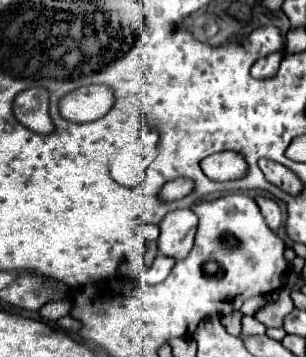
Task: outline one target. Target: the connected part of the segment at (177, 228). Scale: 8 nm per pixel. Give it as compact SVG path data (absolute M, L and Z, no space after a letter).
M172 210L158 224L160 236L156 240L158 254L174 260L184 258L194 242L196 216L190 210Z

